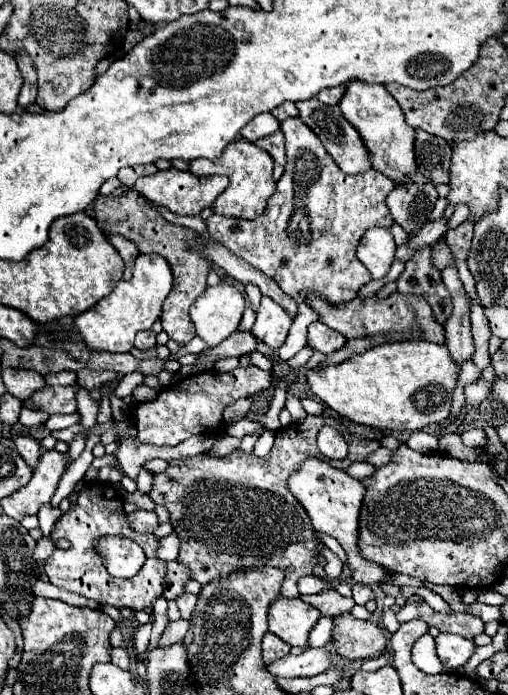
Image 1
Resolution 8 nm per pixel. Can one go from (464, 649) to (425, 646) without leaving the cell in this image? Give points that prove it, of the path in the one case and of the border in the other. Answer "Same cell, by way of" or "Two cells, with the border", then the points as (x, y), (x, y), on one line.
Two cells, with the border (434, 638), (436, 643), (437, 657), (439, 658), (441, 665), (443, 665), (445, 671)

